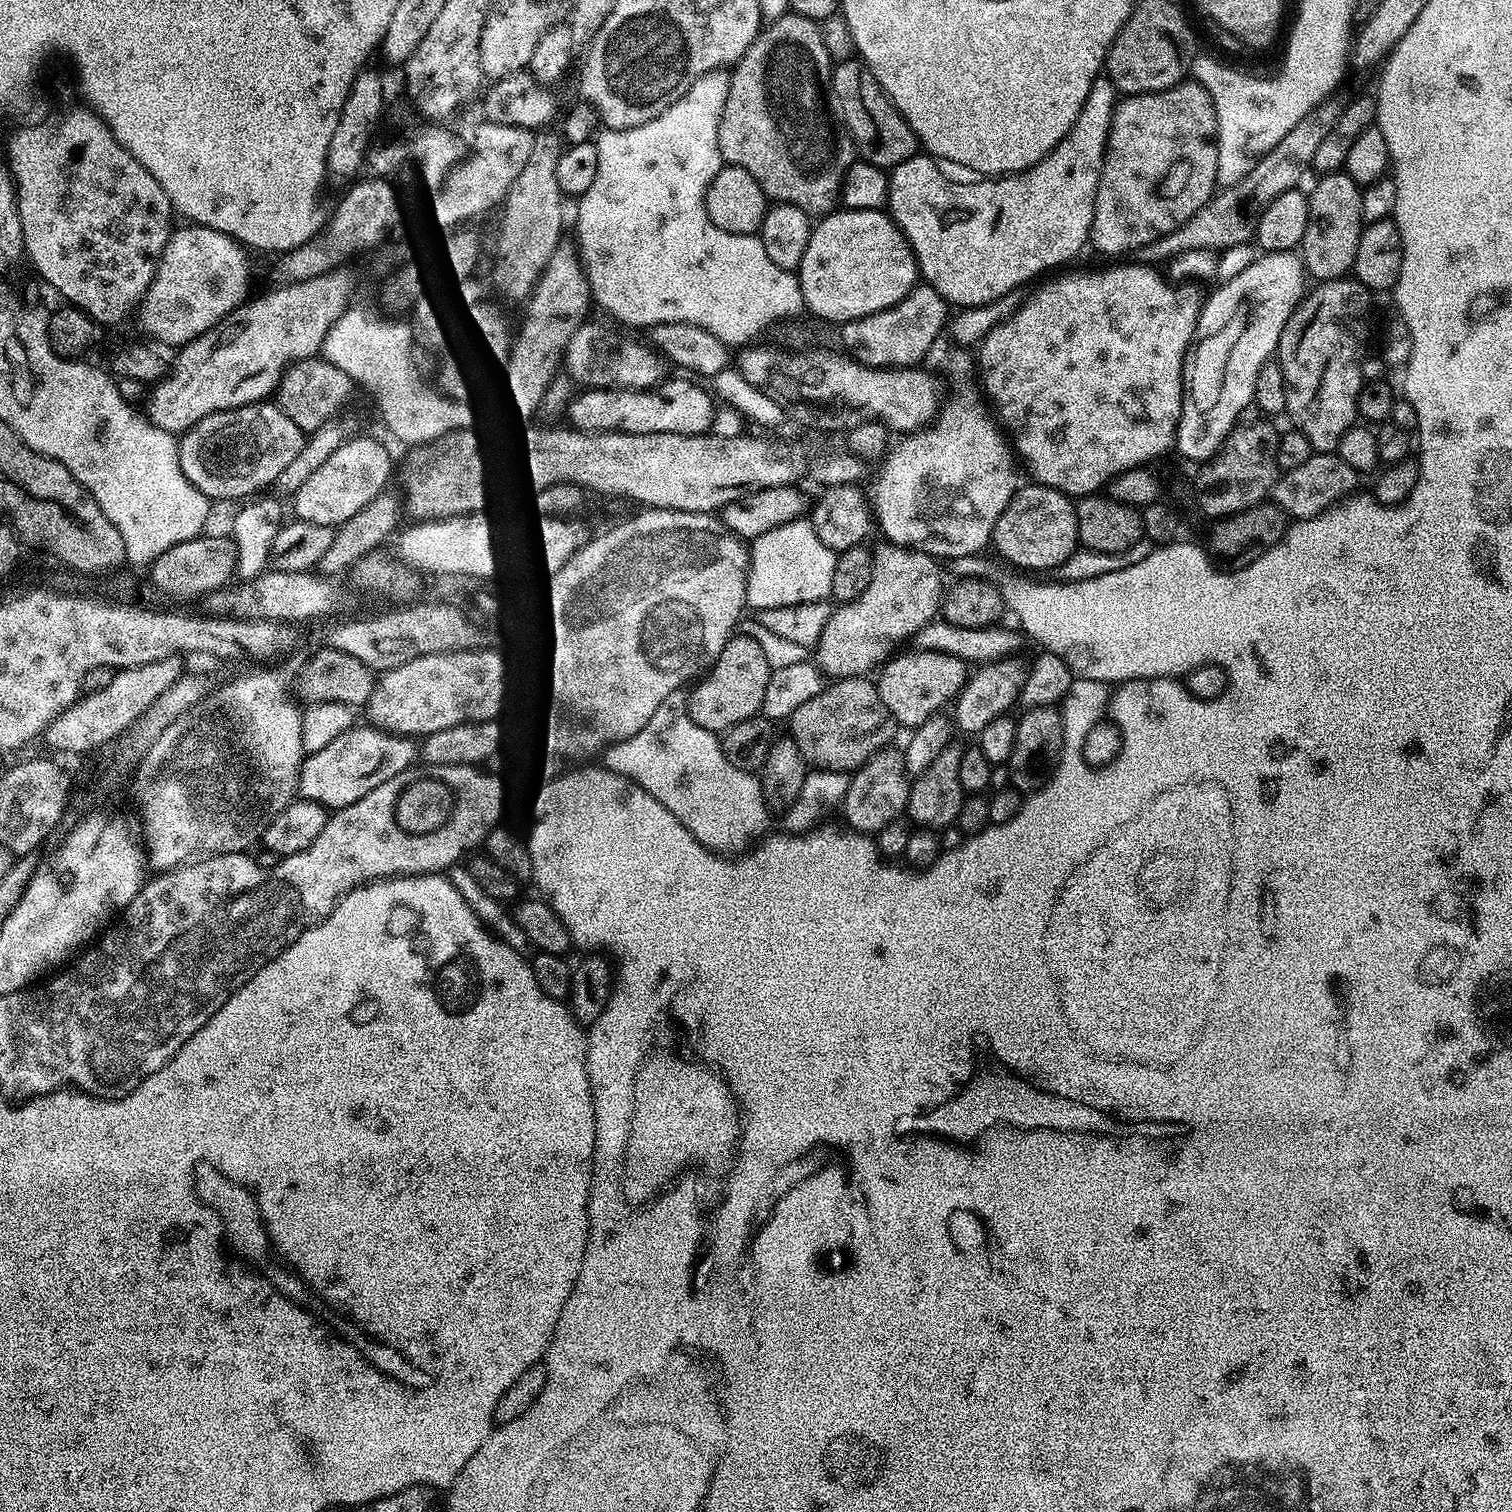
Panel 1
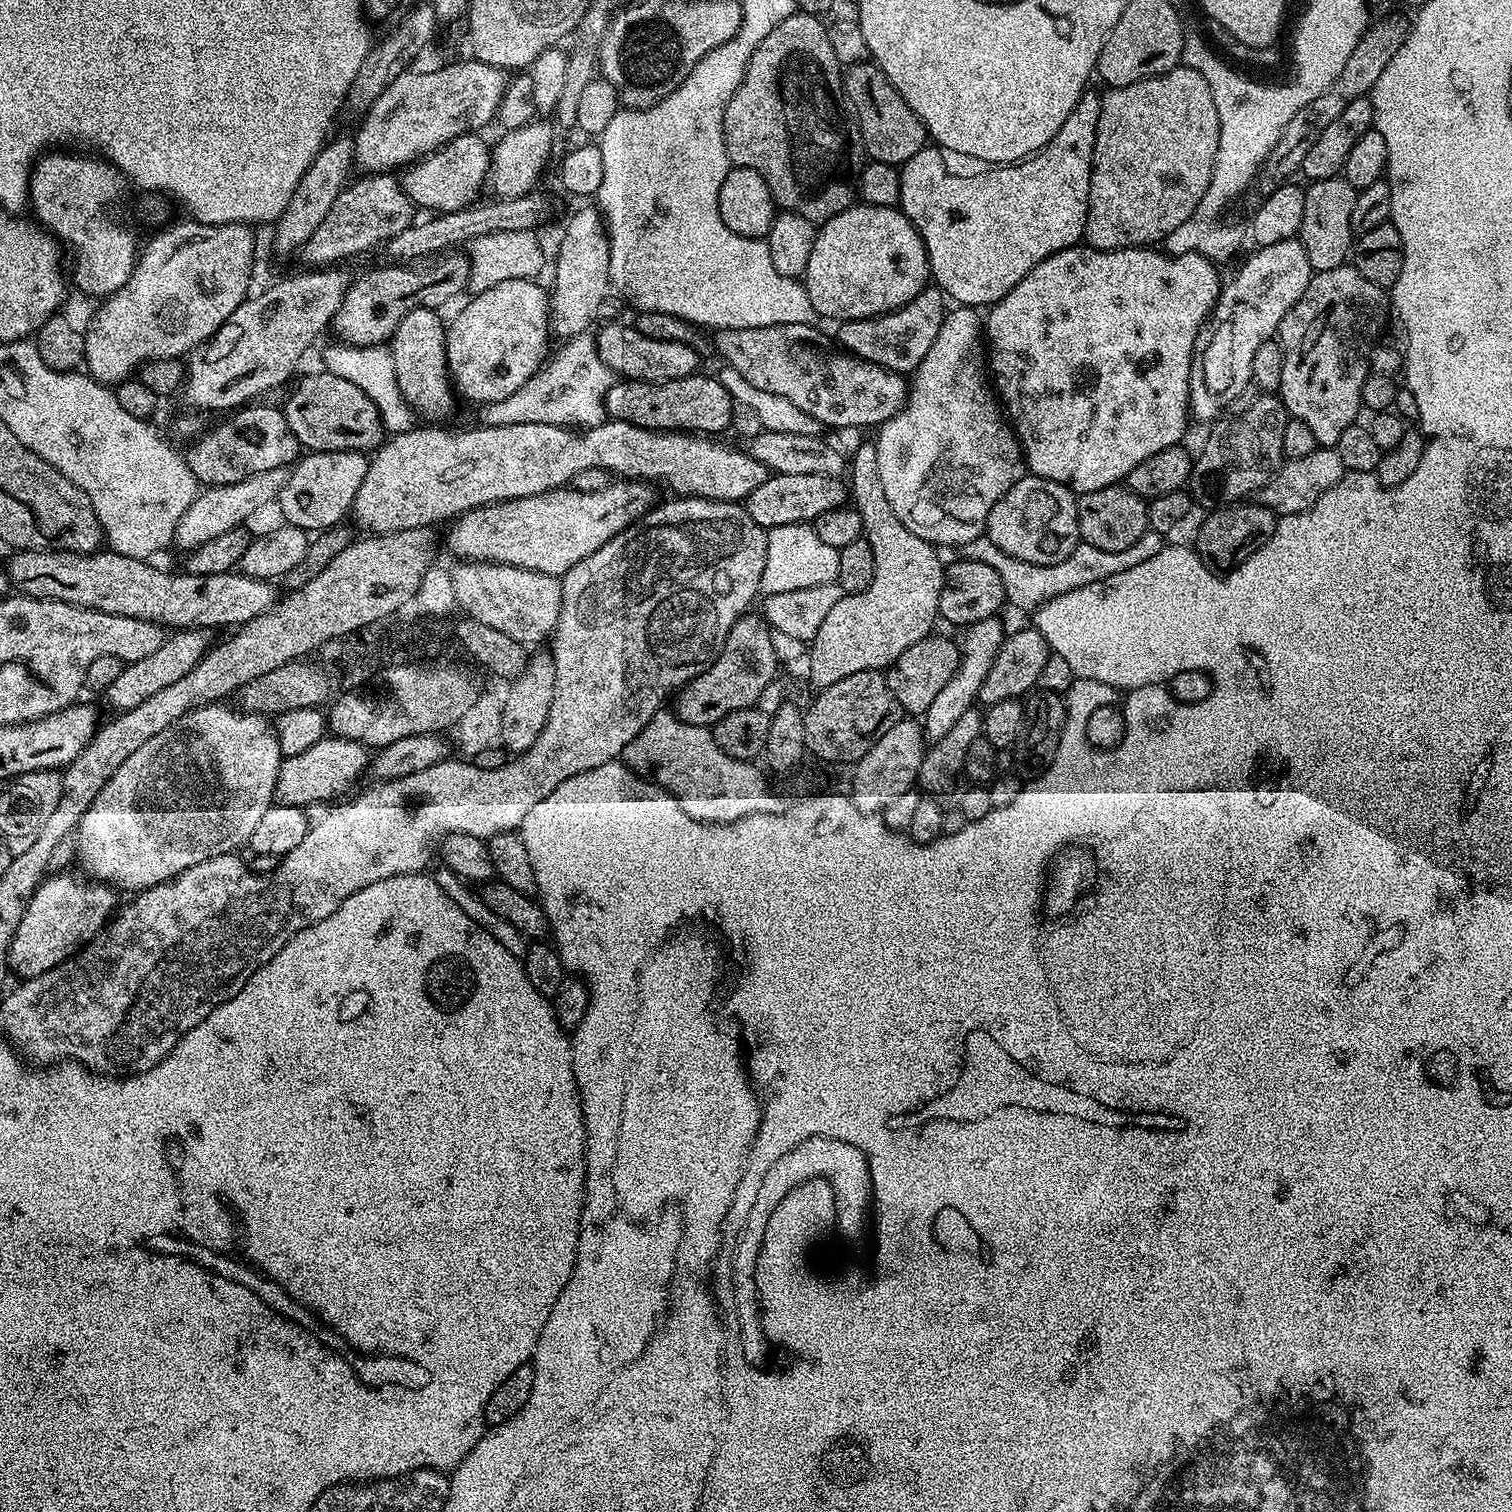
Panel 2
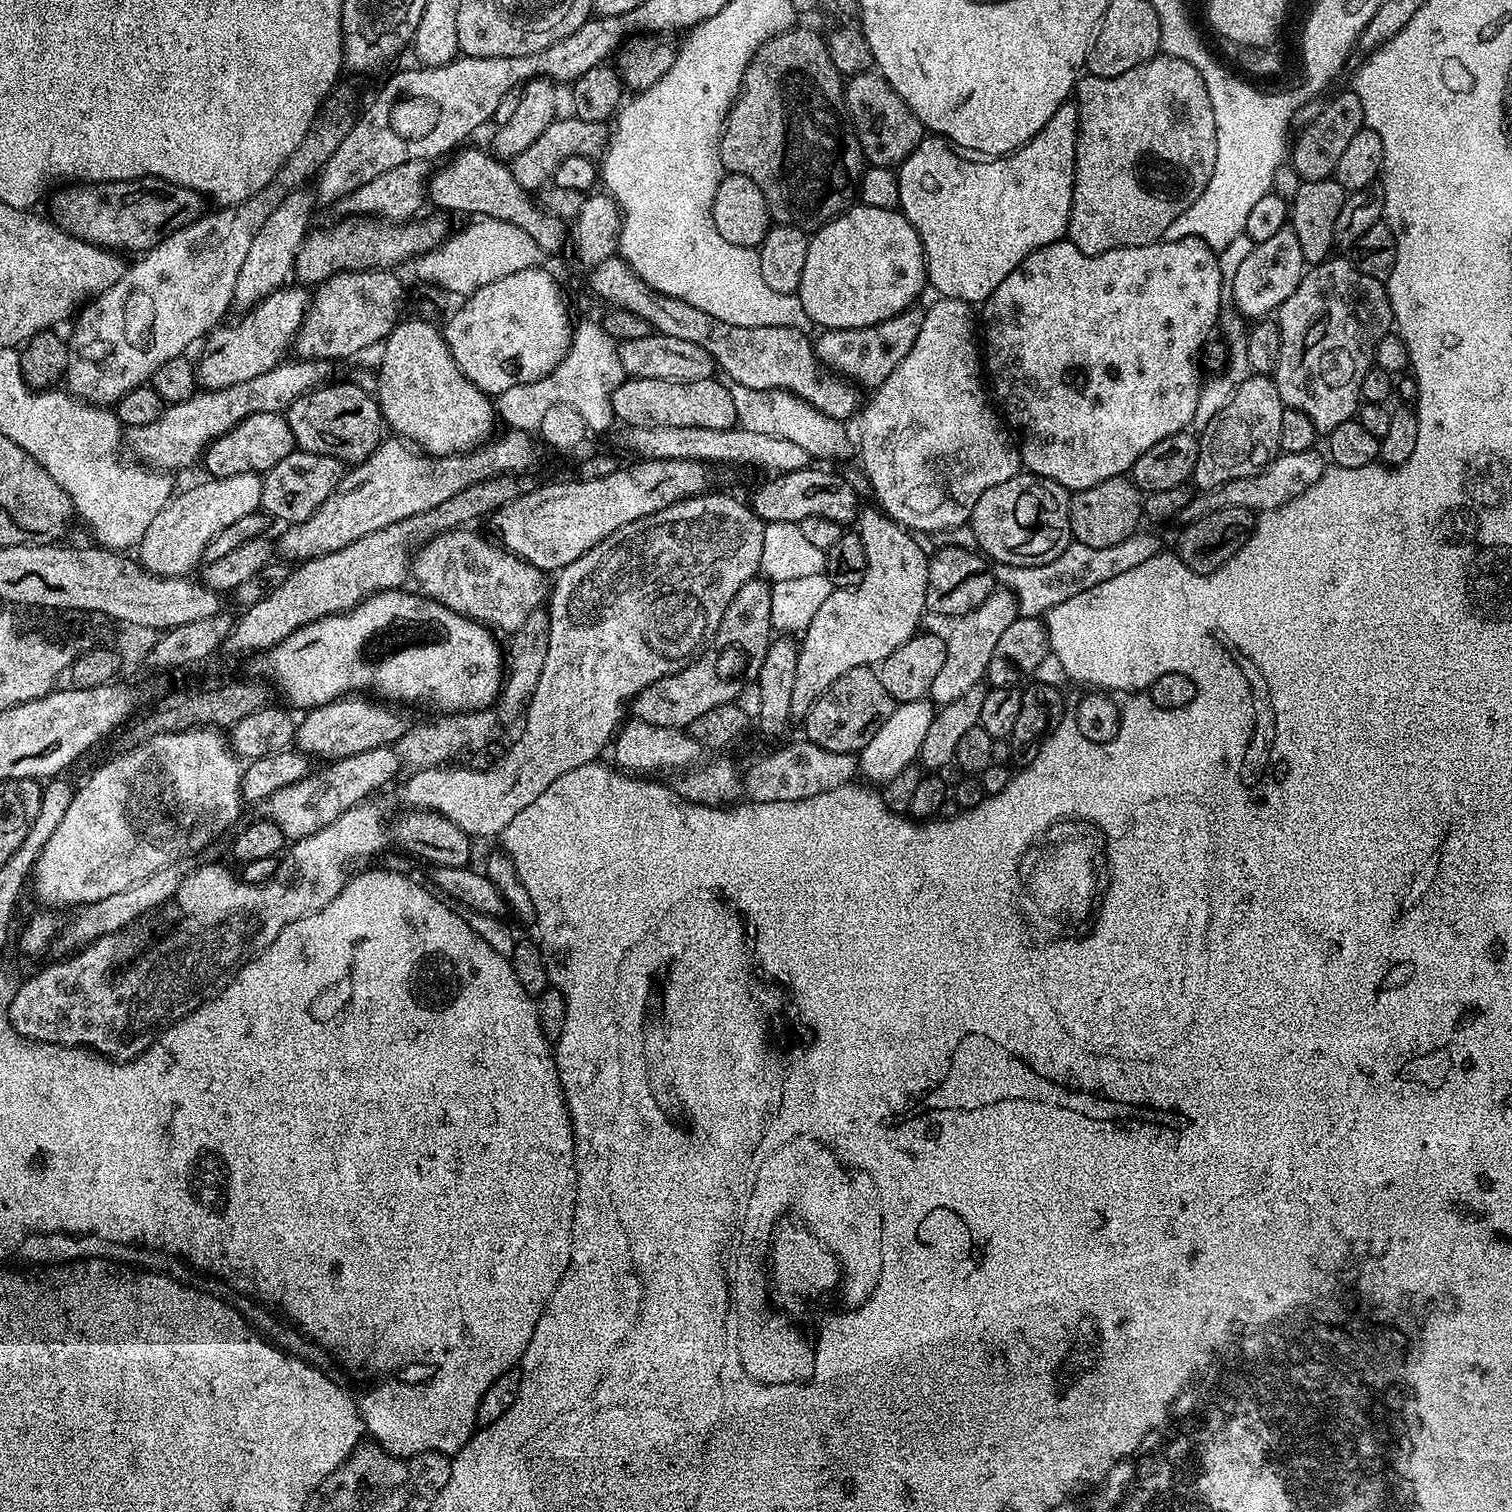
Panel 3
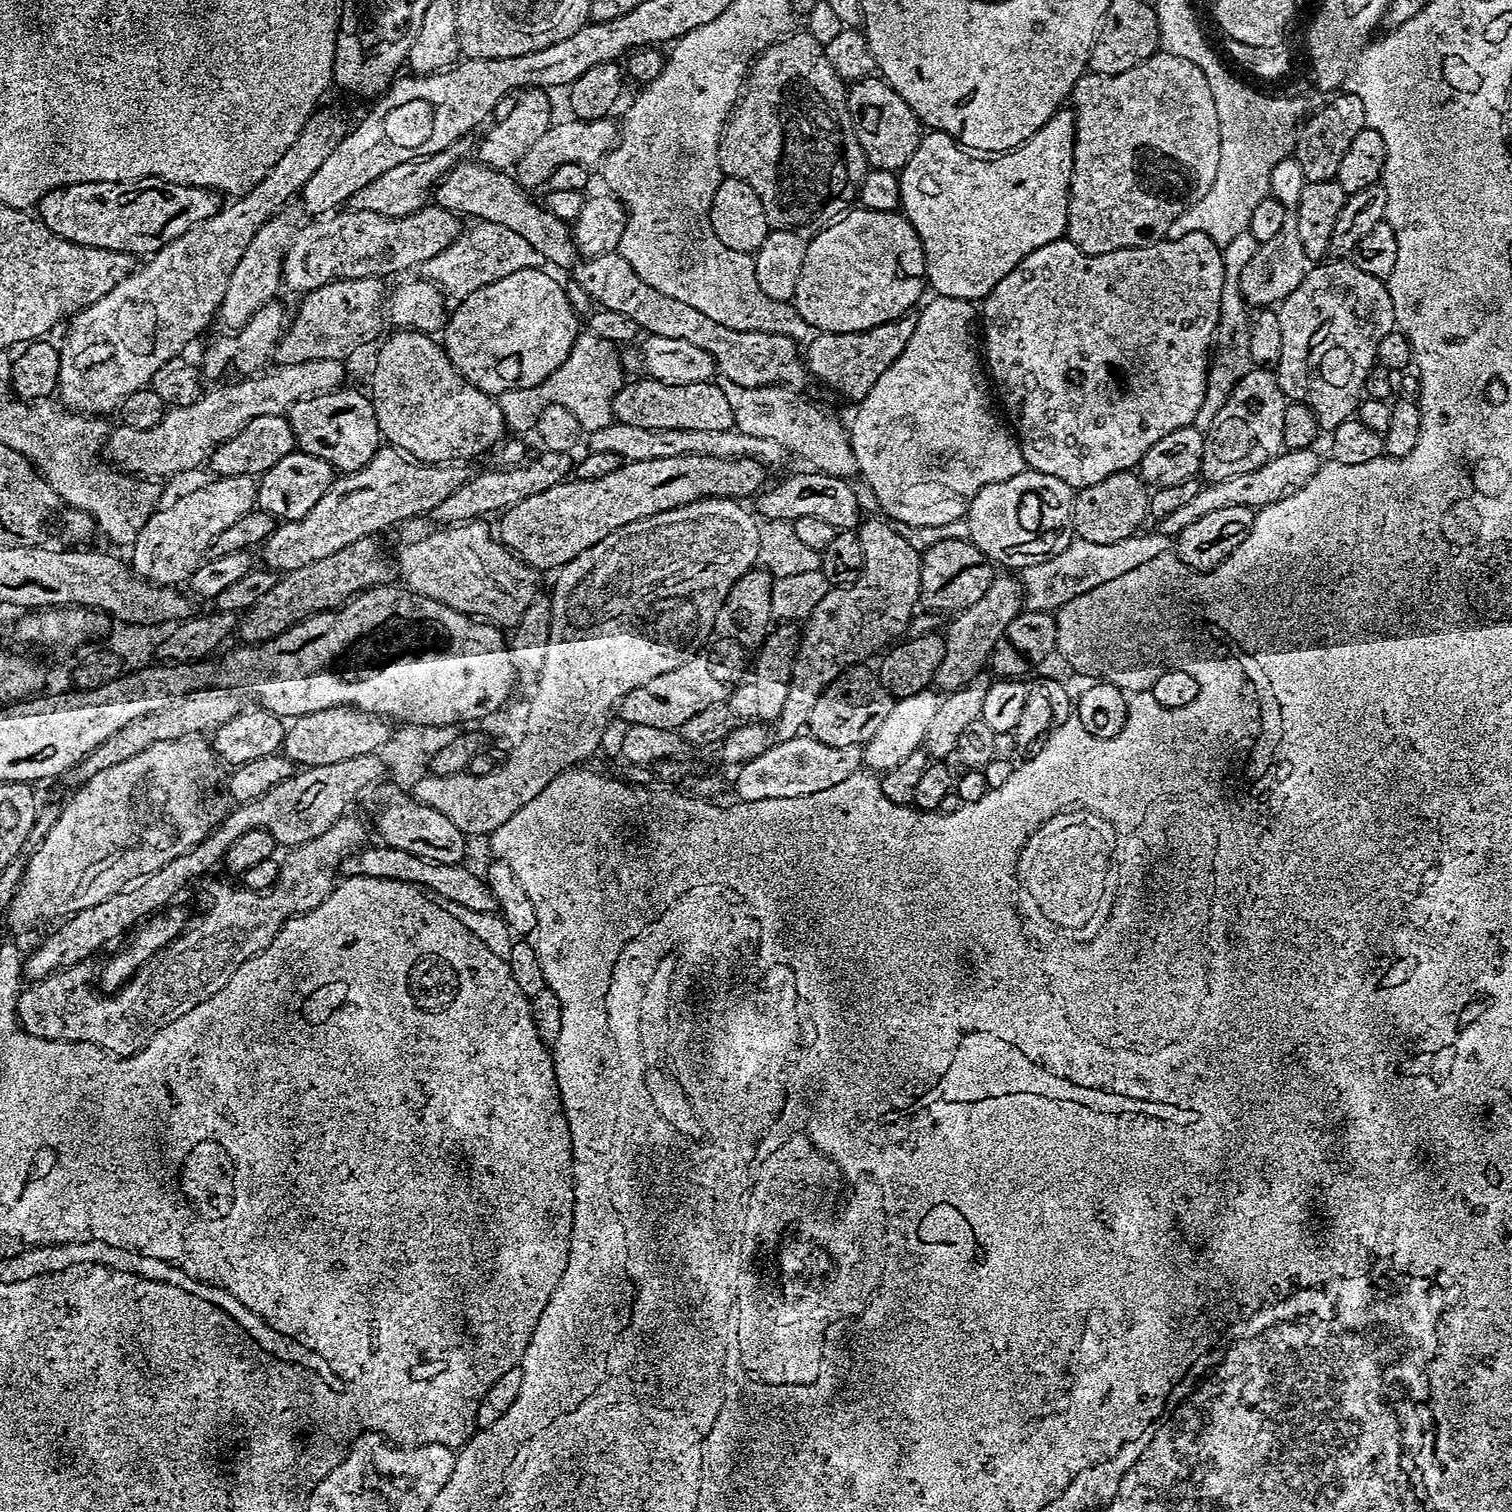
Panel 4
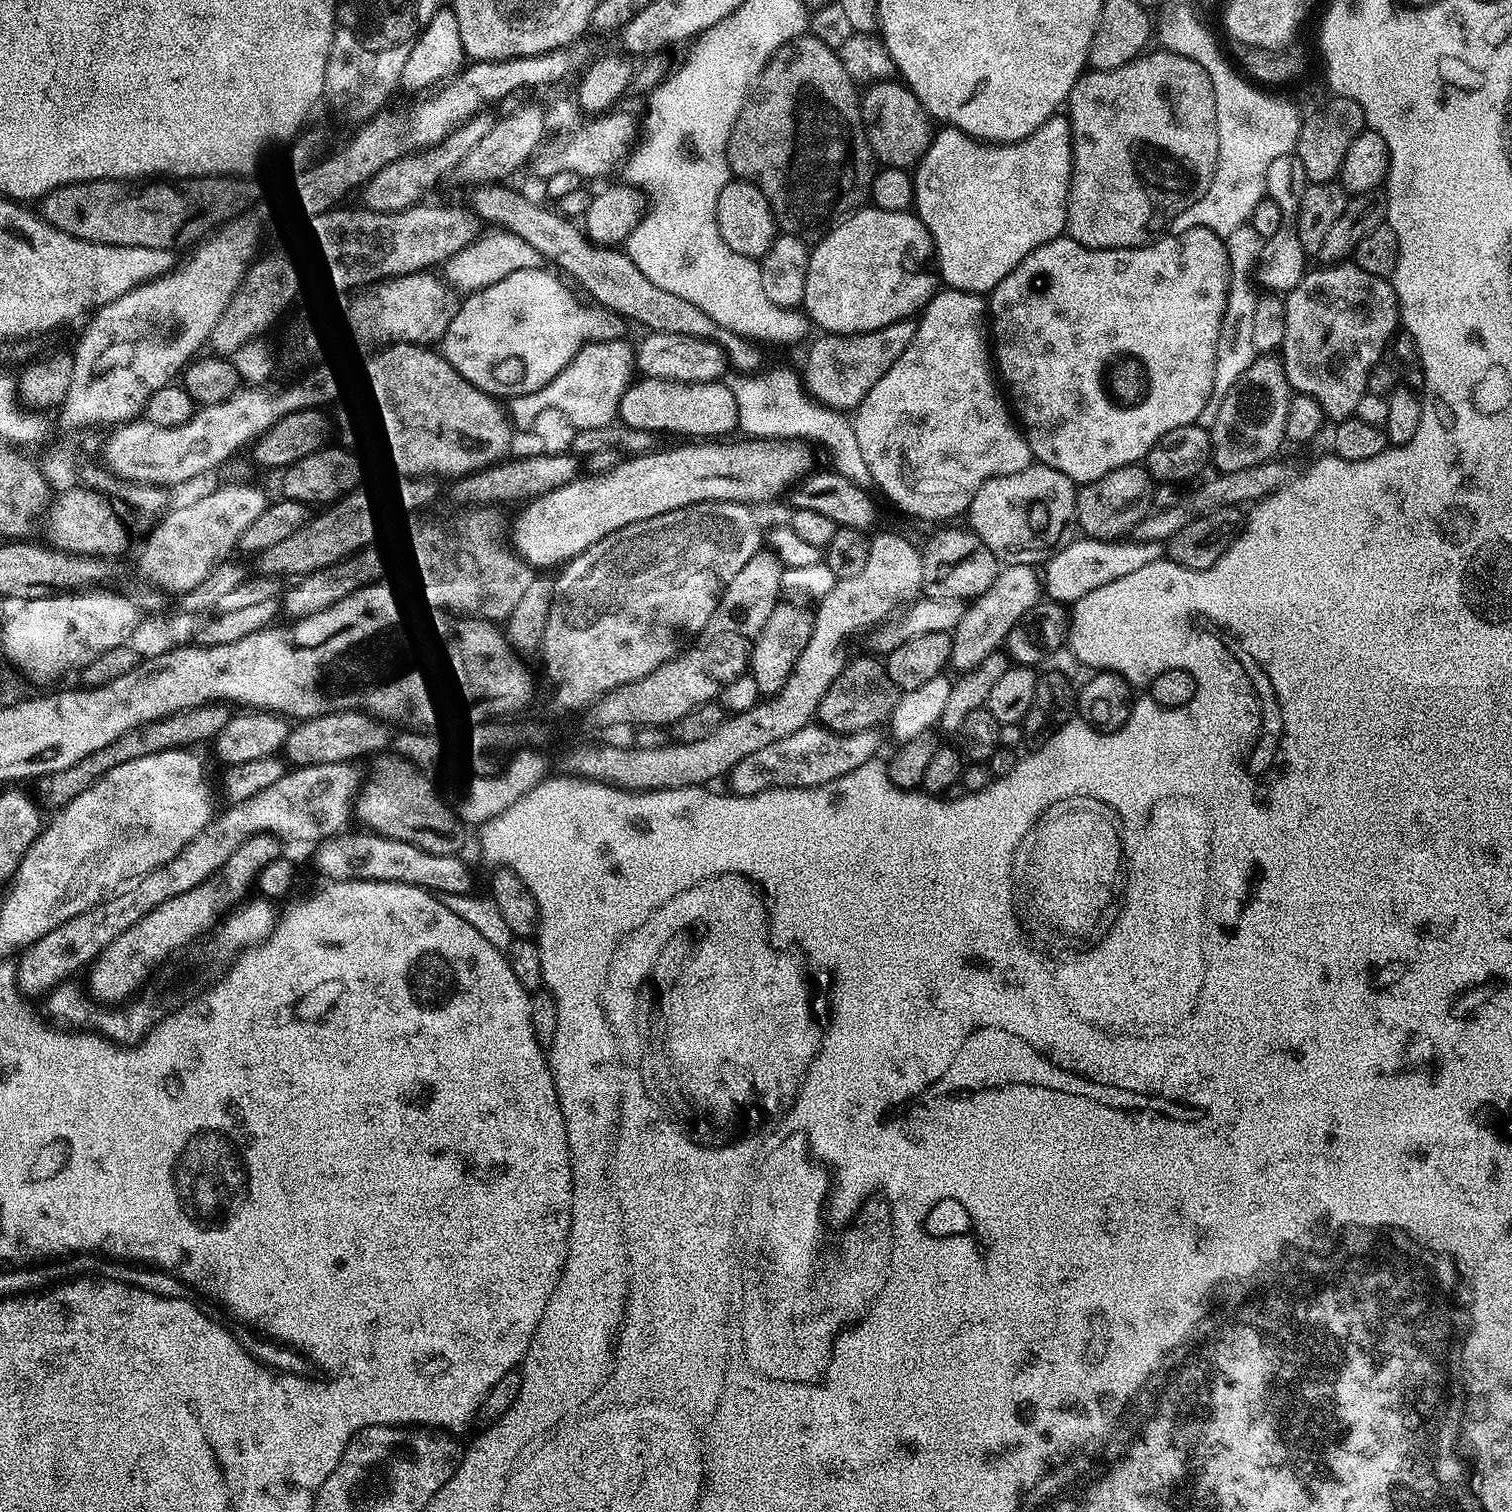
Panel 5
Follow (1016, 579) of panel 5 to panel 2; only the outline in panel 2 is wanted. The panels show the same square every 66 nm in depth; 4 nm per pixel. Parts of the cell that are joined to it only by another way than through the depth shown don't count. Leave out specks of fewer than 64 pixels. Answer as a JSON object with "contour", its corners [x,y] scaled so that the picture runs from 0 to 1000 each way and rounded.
{"contour":[[[655,407],[649,411],[640,413],[637,418],[638,423],[636,423],[635,426],[634,443],[628,448],[628,451],[626,451],[623,459],[619,460],[618,464],[615,464],[614,470],[610,474],[610,483],[612,487],[616,491],[622,489],[626,485],[626,483],[628,483],[631,480],[631,478],[634,478],[634,475],[636,475],[636,472],[639,472],[639,470],[646,465],[649,451],[652,450],[652,446],[655,446],[655,443],[657,440],[657,435],[664,426],[665,415],[664,415],[661,409]]]}

